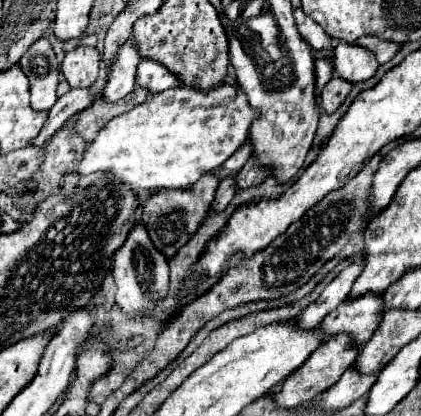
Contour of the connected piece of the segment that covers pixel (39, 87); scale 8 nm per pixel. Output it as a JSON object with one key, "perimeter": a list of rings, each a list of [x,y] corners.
{"perimeter":[[[41,37],[37,43],[33,43],[21,57],[19,65],[29,79],[31,109],[49,111],[57,101],[55,91],[59,85],[59,63],[47,39]]]}

